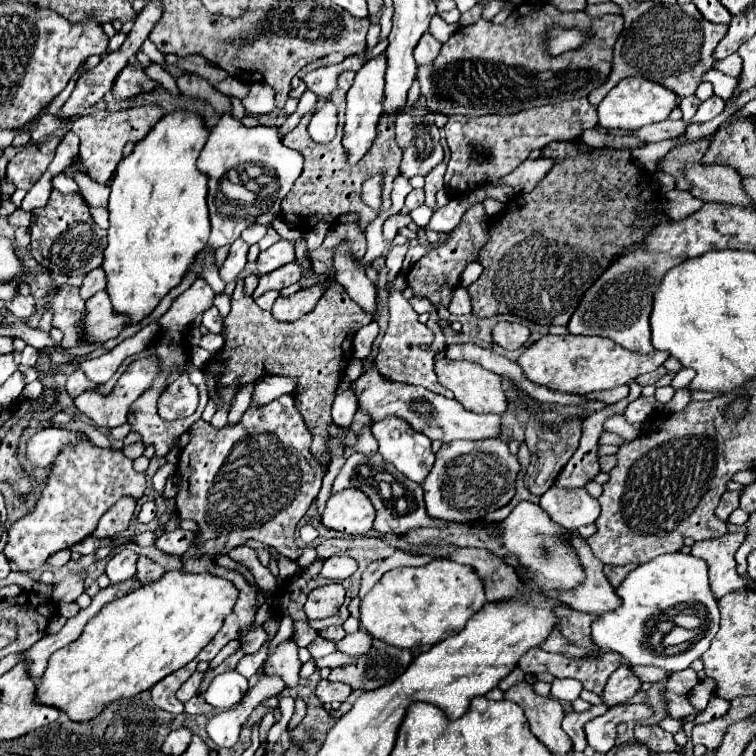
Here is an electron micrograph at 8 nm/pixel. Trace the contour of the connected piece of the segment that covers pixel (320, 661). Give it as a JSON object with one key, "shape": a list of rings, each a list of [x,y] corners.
{"shape":[[[332,652],[332,654],[324,656],[324,658],[316,658],[316,660],[314,660],[314,664],[316,664],[316,668],[318,668],[318,670],[322,670],[322,668],[336,668],[336,666],[344,666],[344,664],[348,664],[348,662],[354,662],[354,660],[356,660],[356,658],[346,658],[344,654]]]}

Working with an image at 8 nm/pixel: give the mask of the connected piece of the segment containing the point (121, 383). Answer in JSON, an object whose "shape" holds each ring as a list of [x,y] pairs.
{"shape":[[[144,358],[144,360],[136,360],[128,366],[128,370],[122,374],[122,378],[118,380],[116,388],[104,396],[100,392],[94,392],[94,390],[86,390],[82,392],[78,398],[74,398],[74,406],[86,414],[96,426],[102,426],[102,428],[114,428],[114,426],[120,426],[126,422],[126,416],[128,416],[128,408],[130,404],[150,386],[150,382],[154,380],[154,376],[158,374],[158,362],[156,358]]]}

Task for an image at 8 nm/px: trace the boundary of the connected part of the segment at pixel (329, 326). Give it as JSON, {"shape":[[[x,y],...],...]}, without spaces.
{"shape":[[[240,278],[236,280],[236,288],[232,294],[232,310],[224,318],[224,346],[218,356],[218,364],[222,368],[216,368],[216,358],[214,366],[212,360],[206,364],[206,370],[216,378],[214,394],[232,384],[236,384],[240,390],[242,386],[258,382],[264,376],[294,378],[294,404],[298,406],[298,412],[302,414],[304,424],[306,428],[310,428],[312,434],[310,452],[318,460],[318,464],[328,468],[332,462],[332,434],[328,432],[328,428],[330,424],[334,424],[330,406],[336,396],[336,388],[352,360],[352,338],[358,328],[370,322],[372,318],[362,312],[354,300],[350,300],[346,290],[338,282],[332,282],[318,300],[316,308],[298,322],[276,322],[270,312],[260,310],[256,302],[248,294],[244,294],[244,280]]]}

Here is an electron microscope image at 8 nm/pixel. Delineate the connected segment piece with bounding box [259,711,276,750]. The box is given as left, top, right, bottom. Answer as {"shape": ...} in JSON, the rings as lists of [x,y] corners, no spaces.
{"shape":[[[270,711],[264,716],[260,724],[260,728],[259,728],[260,743],[261,745],[264,746],[264,748],[266,748],[266,750],[268,750],[267,735],[270,728],[274,725],[275,722],[276,721],[274,719],[273,712]]]}

